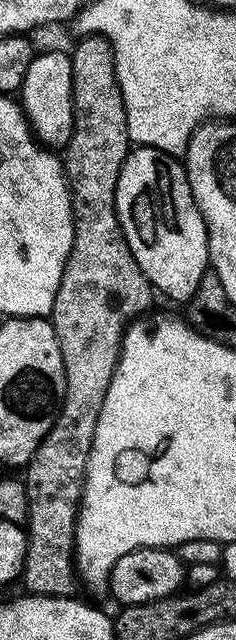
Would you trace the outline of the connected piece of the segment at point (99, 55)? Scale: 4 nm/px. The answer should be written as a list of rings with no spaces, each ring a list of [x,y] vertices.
[[[85,35],[78,40],[80,43],[75,48],[70,48],[71,68],[73,69],[73,109],[75,110],[75,120],[73,121],[73,133],[70,141],[67,142],[65,154],[62,156],[63,169],[67,172],[67,184],[71,190],[71,208],[75,218],[75,232],[73,233],[73,245],[67,258],[67,264],[61,277],[61,285],[57,289],[57,297],[53,301],[53,309],[49,316],[53,329],[57,333],[57,341],[61,345],[61,357],[65,365],[65,397],[59,405],[59,415],[55,419],[53,429],[41,441],[37,453],[33,453],[30,463],[25,468],[25,482],[27,484],[27,521],[25,530],[27,533],[27,552],[25,553],[25,565],[21,583],[24,583],[26,590],[33,595],[66,595],[68,597],[76,594],[77,572],[75,569],[75,522],[79,516],[79,500],[83,497],[83,482],[87,476],[87,466],[89,465],[89,453],[93,449],[93,433],[99,424],[101,417],[101,405],[105,401],[105,393],[111,384],[111,378],[115,372],[115,367],[119,364],[119,350],[123,347],[123,332],[127,329],[127,324],[133,319],[140,318],[143,311],[151,303],[153,288],[151,282],[145,277],[125,241],[125,233],[119,224],[117,217],[117,177],[121,173],[121,165],[125,161],[129,148],[132,146],[131,138],[127,135],[127,114],[125,113],[125,101],[121,93],[121,85],[117,81],[117,65],[115,64],[115,54],[113,45],[104,35]]]

